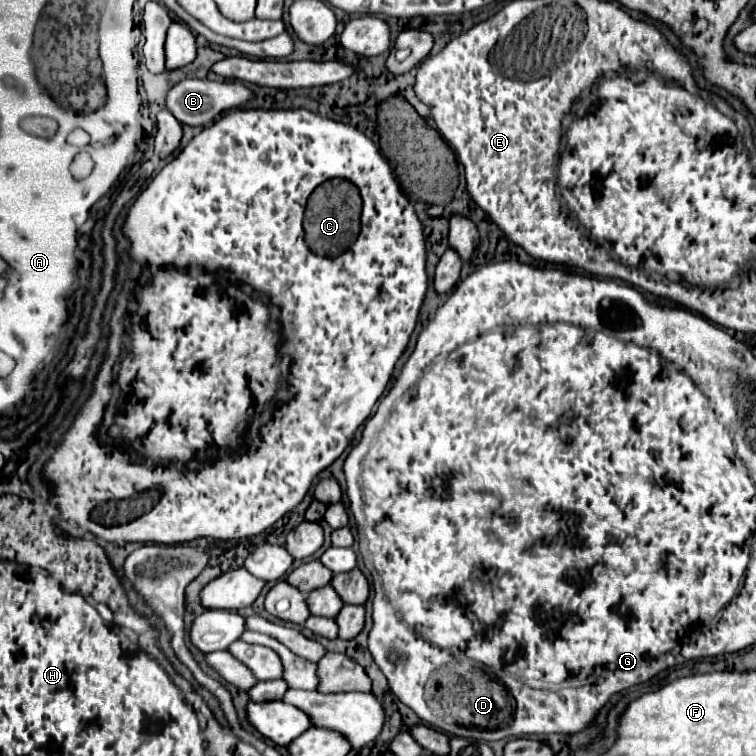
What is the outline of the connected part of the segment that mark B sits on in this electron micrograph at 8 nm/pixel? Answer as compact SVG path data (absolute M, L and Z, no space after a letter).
M181 80L177 82L169 92L165 100L165 108L181 122L189 126L205 126L209 124L217 114L237 108L243 102L253 98L253 92L245 88L239 82L211 82L211 80Z

